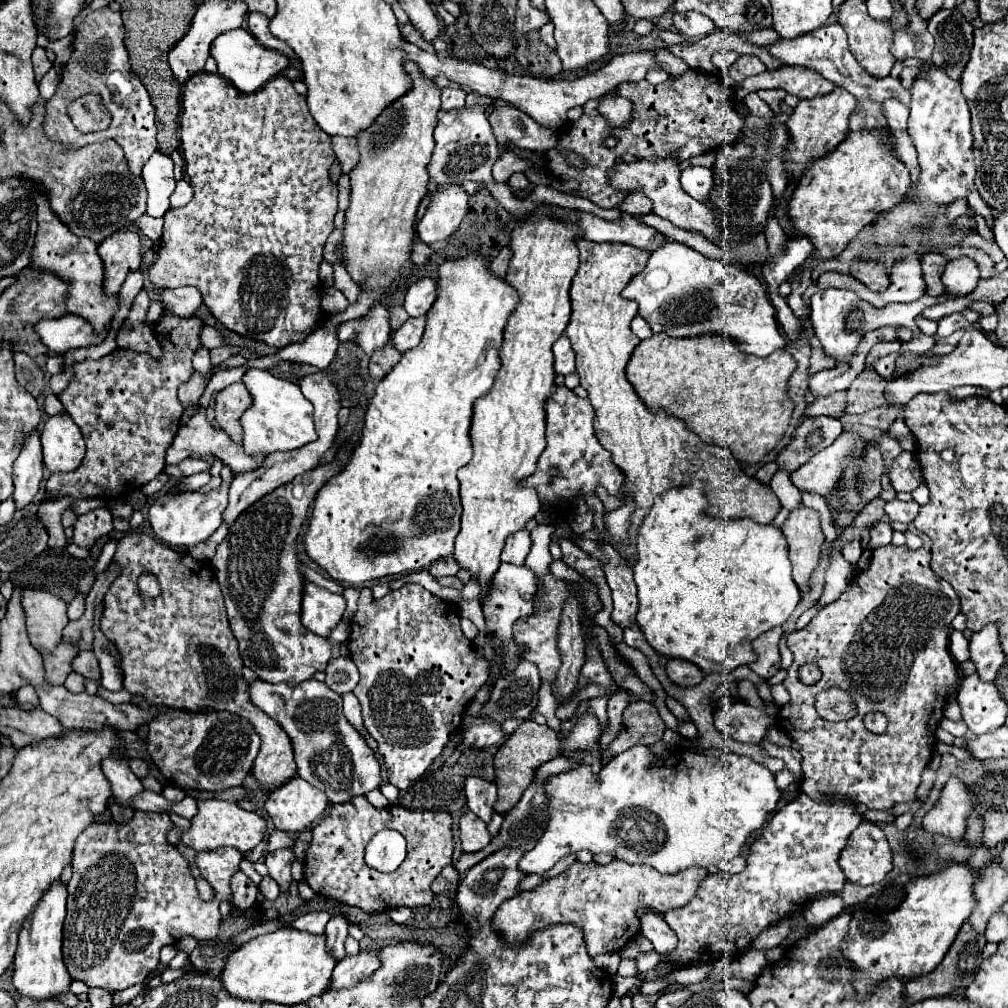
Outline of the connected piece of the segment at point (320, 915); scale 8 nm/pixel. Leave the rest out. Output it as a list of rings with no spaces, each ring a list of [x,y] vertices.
[[[312,911],[306,915],[300,915],[298,919],[294,919],[292,927],[298,931],[306,931],[310,935],[324,935],[324,927],[328,923],[330,915],[326,911]]]

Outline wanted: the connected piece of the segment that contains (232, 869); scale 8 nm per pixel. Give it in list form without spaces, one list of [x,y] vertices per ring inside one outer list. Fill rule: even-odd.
[[[136,811],[134,813],[134,819],[124,823],[124,825],[118,825],[114,821],[110,823],[92,823],[80,837],[78,837],[78,843],[74,847],[74,863],[72,863],[72,879],[68,883],[68,915],[66,915],[66,921],[64,921],[64,963],[66,963],[66,969],[70,973],[72,979],[78,979],[78,981],[84,981],[88,987],[104,987],[104,989],[110,989],[110,991],[120,991],[120,989],[126,989],[130,985],[136,985],[136,983],[142,983],[150,971],[154,971],[160,963],[160,949],[164,945],[172,945],[172,943],[178,943],[178,939],[186,937],[186,935],[192,935],[196,939],[216,939],[218,937],[218,931],[220,931],[220,911],[218,911],[218,905],[222,901],[232,901],[232,891],[230,891],[230,879],[232,875],[240,869],[240,859],[242,859],[242,853],[234,847],[220,847],[220,849],[214,849],[214,851],[198,851],[196,853],[196,867],[200,869],[200,875],[204,879],[208,879],[212,885],[214,885],[214,891],[216,891],[216,897],[212,901],[202,901],[198,897],[198,891],[196,891],[196,877],[192,877],[190,873],[190,863],[184,859],[184,855],[178,851],[176,845],[172,845],[166,835],[168,831],[172,829],[172,819],[168,813],[144,813],[144,811]]]

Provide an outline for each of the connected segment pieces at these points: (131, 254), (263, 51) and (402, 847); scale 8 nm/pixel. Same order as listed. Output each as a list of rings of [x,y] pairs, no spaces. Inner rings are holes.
[[[126,229],[112,233],[98,245],[100,257],[106,267],[106,279],[104,279],[106,293],[118,293],[128,273],[140,269],[142,265],[140,249],[142,249],[140,233]]]
[[[242,27],[218,35],[212,41],[210,55],[218,63],[218,73],[222,77],[230,79],[244,93],[256,91],[258,87],[262,87],[264,83],[268,83],[276,73],[280,73],[288,65],[288,57],[286,55],[260,45],[258,39],[254,39],[254,35],[250,31],[246,31],[246,29],[242,29]]]
[[[383,829],[366,847],[366,863],[378,871],[396,871],[406,857],[406,841],[396,830]]]

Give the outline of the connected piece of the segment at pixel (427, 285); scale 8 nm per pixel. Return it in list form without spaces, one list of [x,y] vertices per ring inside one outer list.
[[[420,279],[408,287],[406,299],[404,299],[404,309],[408,311],[410,317],[422,317],[428,313],[434,299],[436,299],[434,281],[432,279]]]

